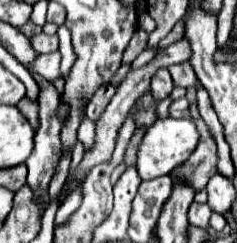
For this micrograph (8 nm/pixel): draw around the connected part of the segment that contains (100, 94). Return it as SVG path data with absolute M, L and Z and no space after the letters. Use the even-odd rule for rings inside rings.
M111 83L103 85L103 87L93 95L93 99L91 99L89 107L87 107L87 117L91 117L93 121L99 119L99 117L101 117L101 111L105 111L105 107L107 107L107 103L111 101L111 97L115 95L115 91L116 89Z

